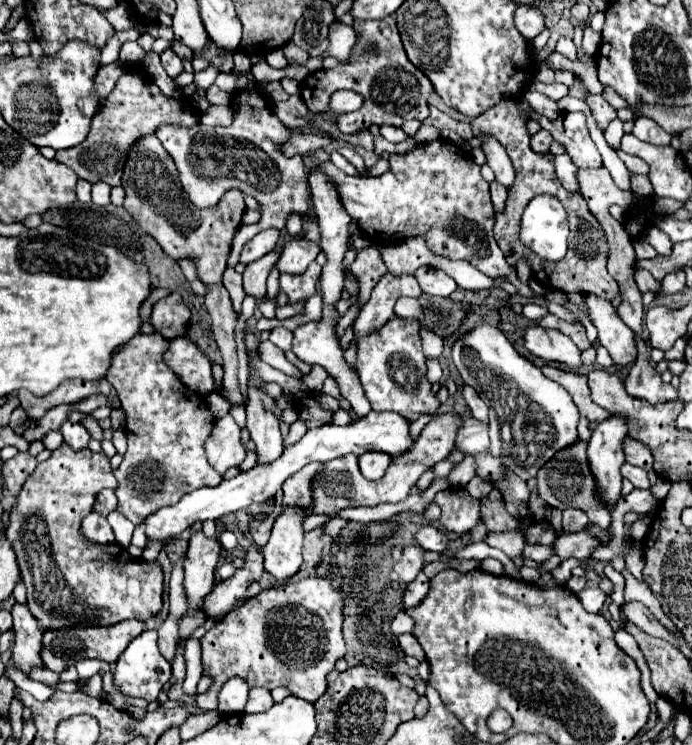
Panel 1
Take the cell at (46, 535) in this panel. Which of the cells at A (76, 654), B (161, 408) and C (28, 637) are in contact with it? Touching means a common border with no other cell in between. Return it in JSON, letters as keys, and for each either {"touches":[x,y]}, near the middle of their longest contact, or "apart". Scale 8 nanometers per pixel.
{"A":{"touches":[94,626]},"B":{"touches":[116,479]},"C":{"touches":[34,618]}}

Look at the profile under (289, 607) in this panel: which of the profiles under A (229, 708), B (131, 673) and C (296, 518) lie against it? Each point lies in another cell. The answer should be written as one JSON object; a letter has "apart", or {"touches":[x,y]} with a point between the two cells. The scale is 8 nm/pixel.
{"A":{"touches":[228,679]},"B":"apart","C":{"touches":[287,581]}}

